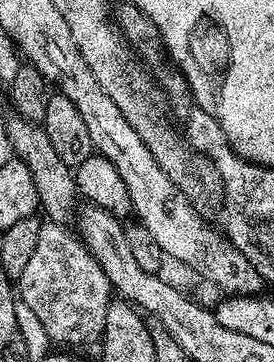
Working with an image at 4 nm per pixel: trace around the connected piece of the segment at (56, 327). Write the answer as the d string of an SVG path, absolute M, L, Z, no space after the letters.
M46 222L39 229L35 253L31 253L31 261L27 261L27 269L23 269L19 280L19 299L27 305L27 309L31 309L31 313L35 313L35 317L39 317L39 325L43 325L54 344L85 343L92 335L94 338L101 334L101 326L105 324L105 314L111 302L111 288L107 273L103 273L97 258L76 234L71 235L65 230L62 224L51 222Z

